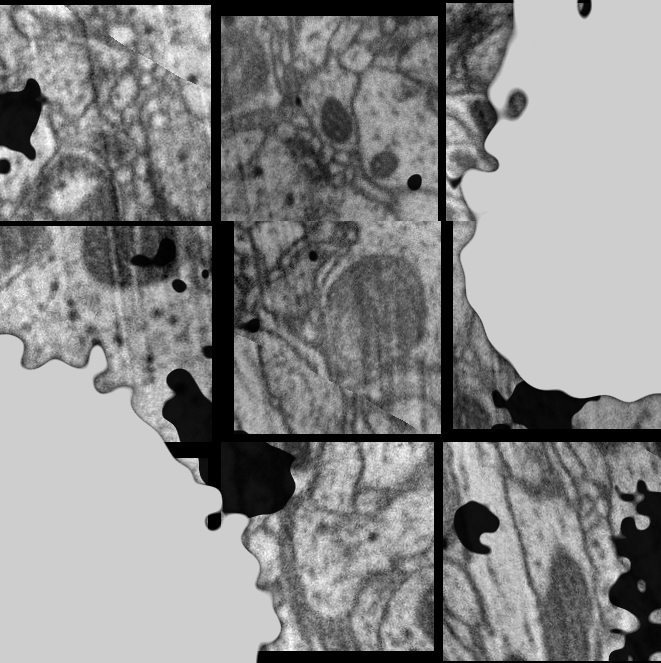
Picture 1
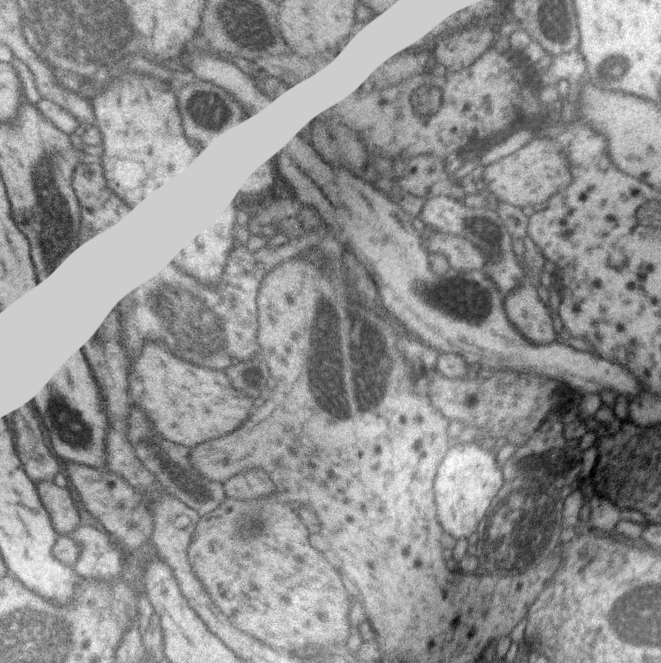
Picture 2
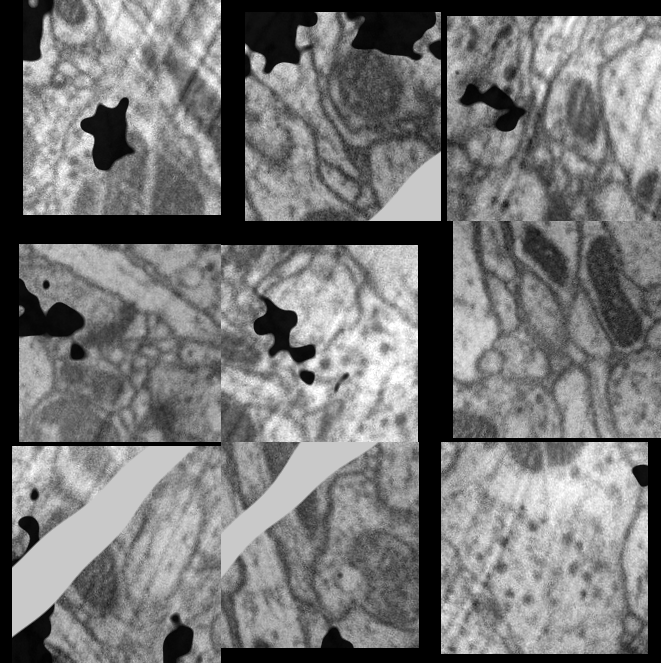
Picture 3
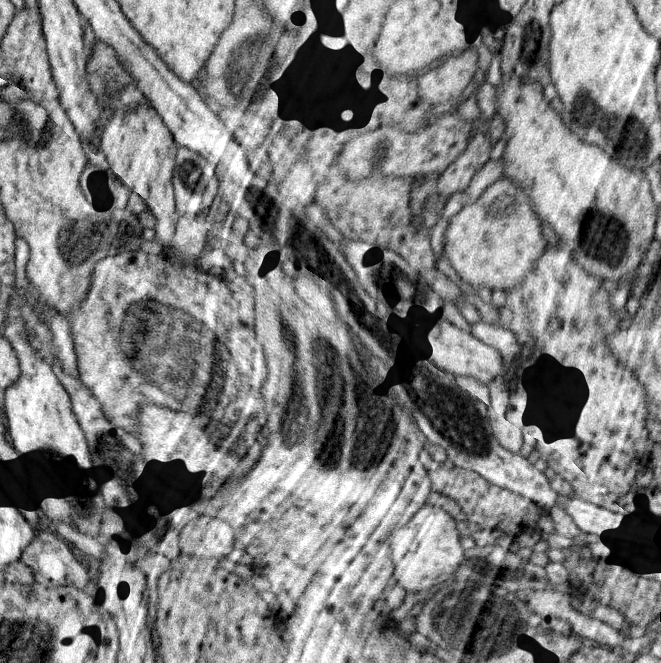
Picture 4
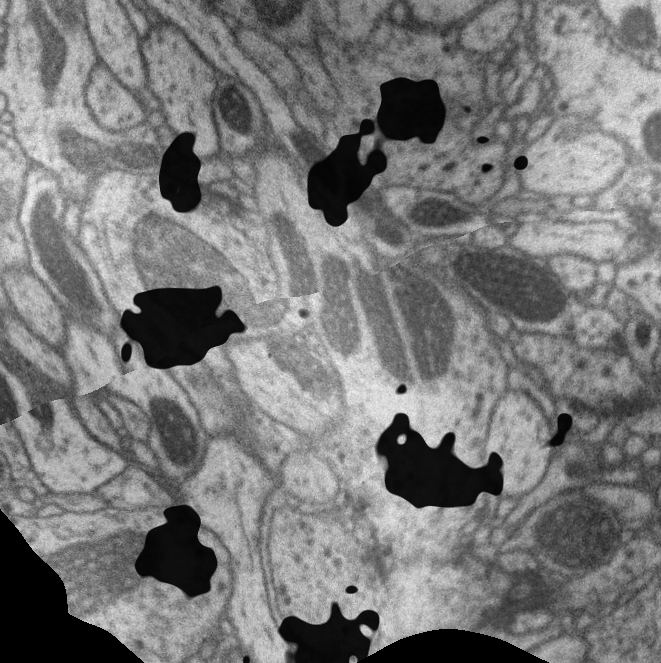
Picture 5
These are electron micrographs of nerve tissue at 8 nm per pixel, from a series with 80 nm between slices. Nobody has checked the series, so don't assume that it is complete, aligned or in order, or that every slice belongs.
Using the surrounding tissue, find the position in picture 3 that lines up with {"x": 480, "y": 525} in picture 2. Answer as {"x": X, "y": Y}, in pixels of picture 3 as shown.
{"x": 31, "y": 418}

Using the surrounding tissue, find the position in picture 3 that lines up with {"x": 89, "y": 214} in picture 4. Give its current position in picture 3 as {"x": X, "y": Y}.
{"x": 328, "y": 199}

